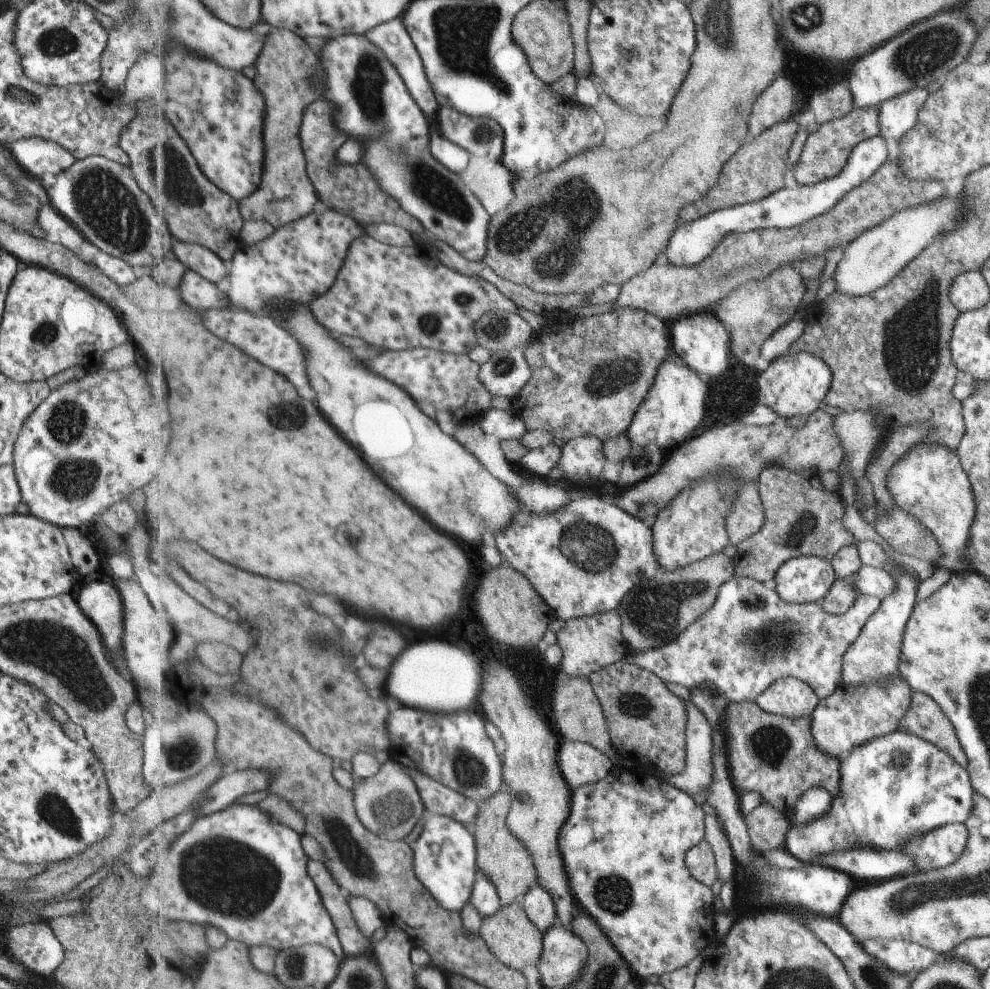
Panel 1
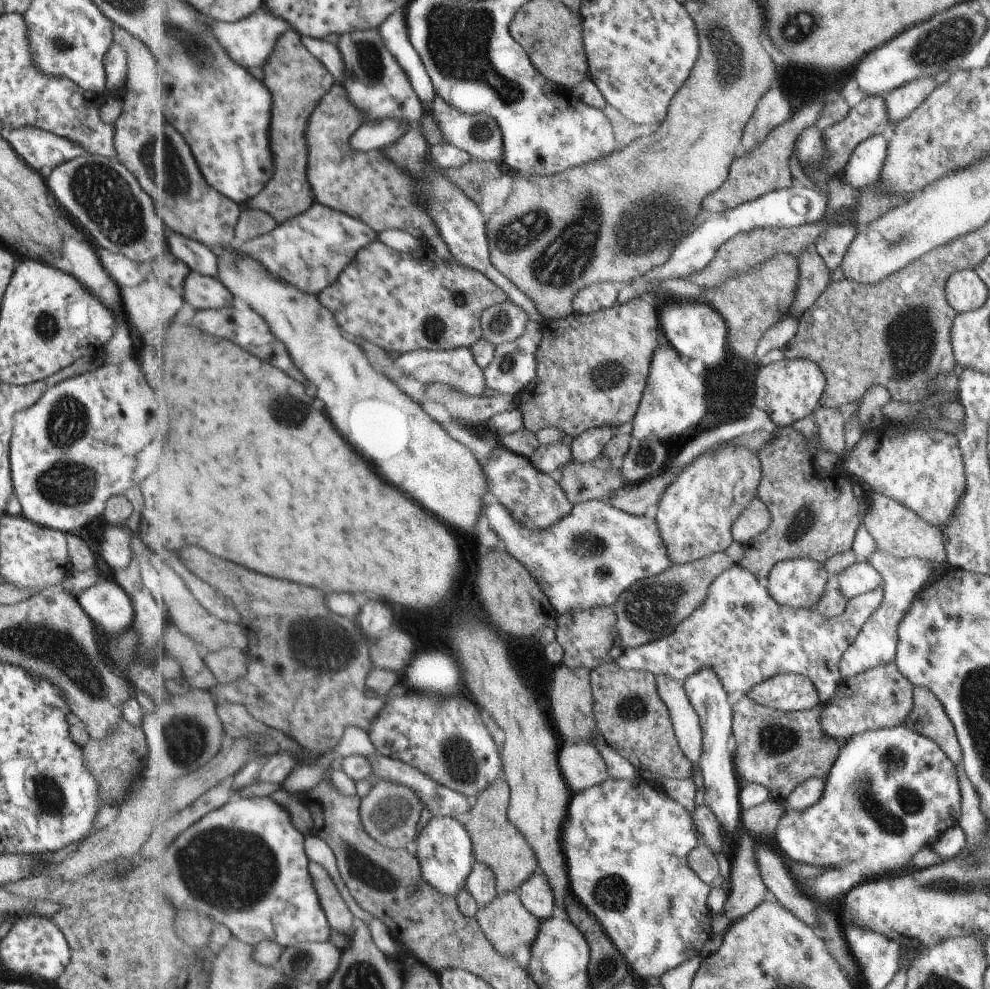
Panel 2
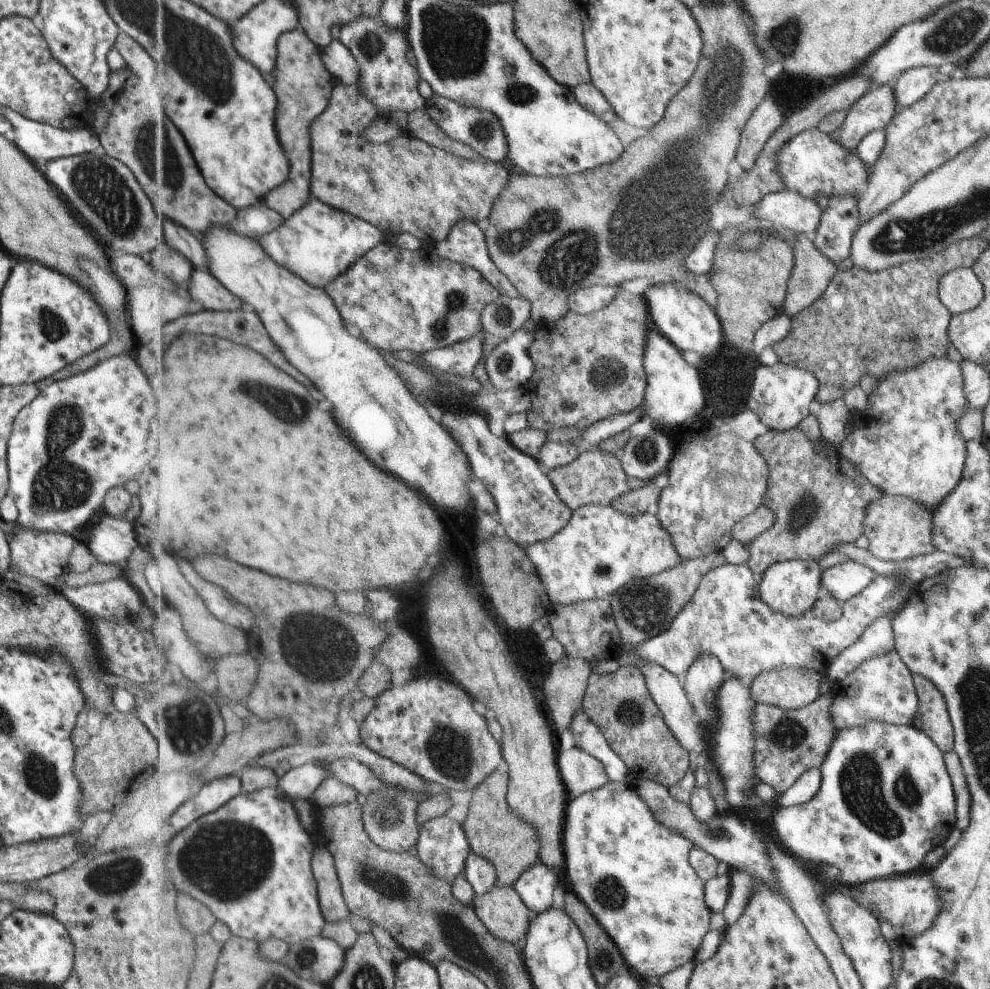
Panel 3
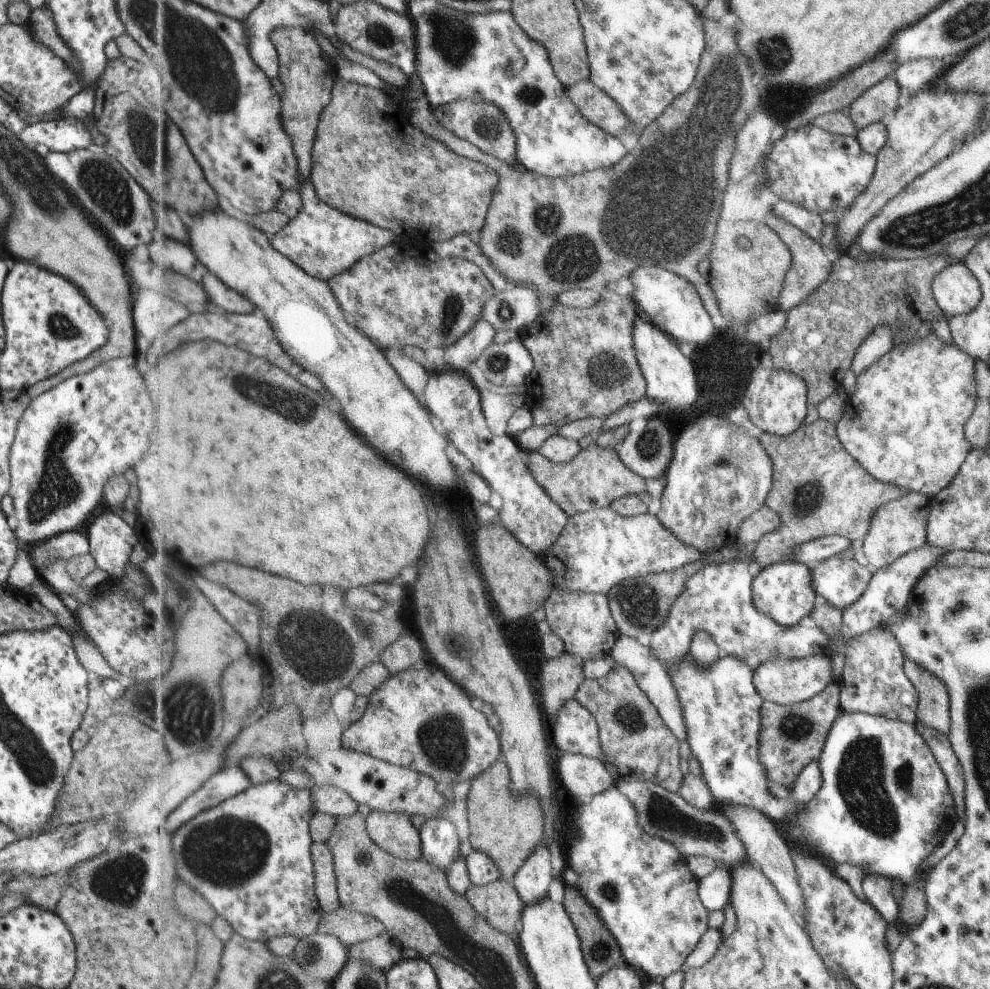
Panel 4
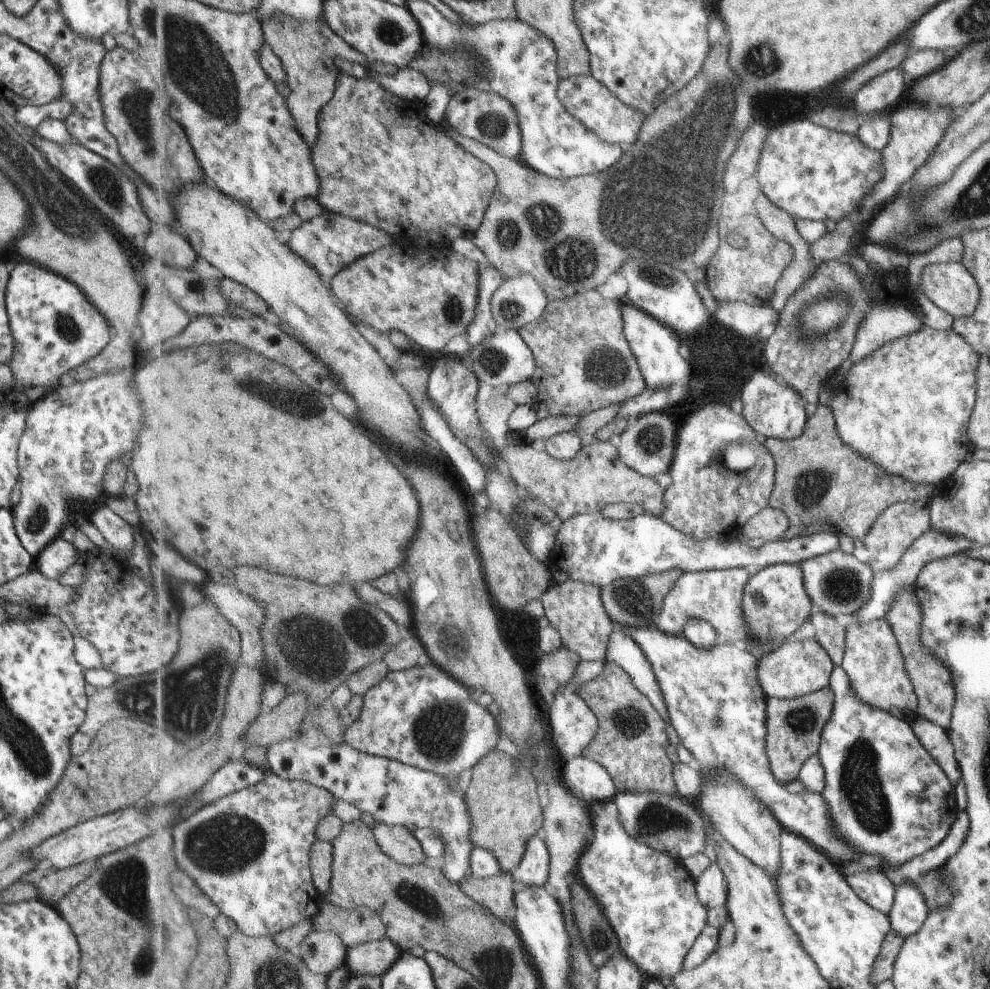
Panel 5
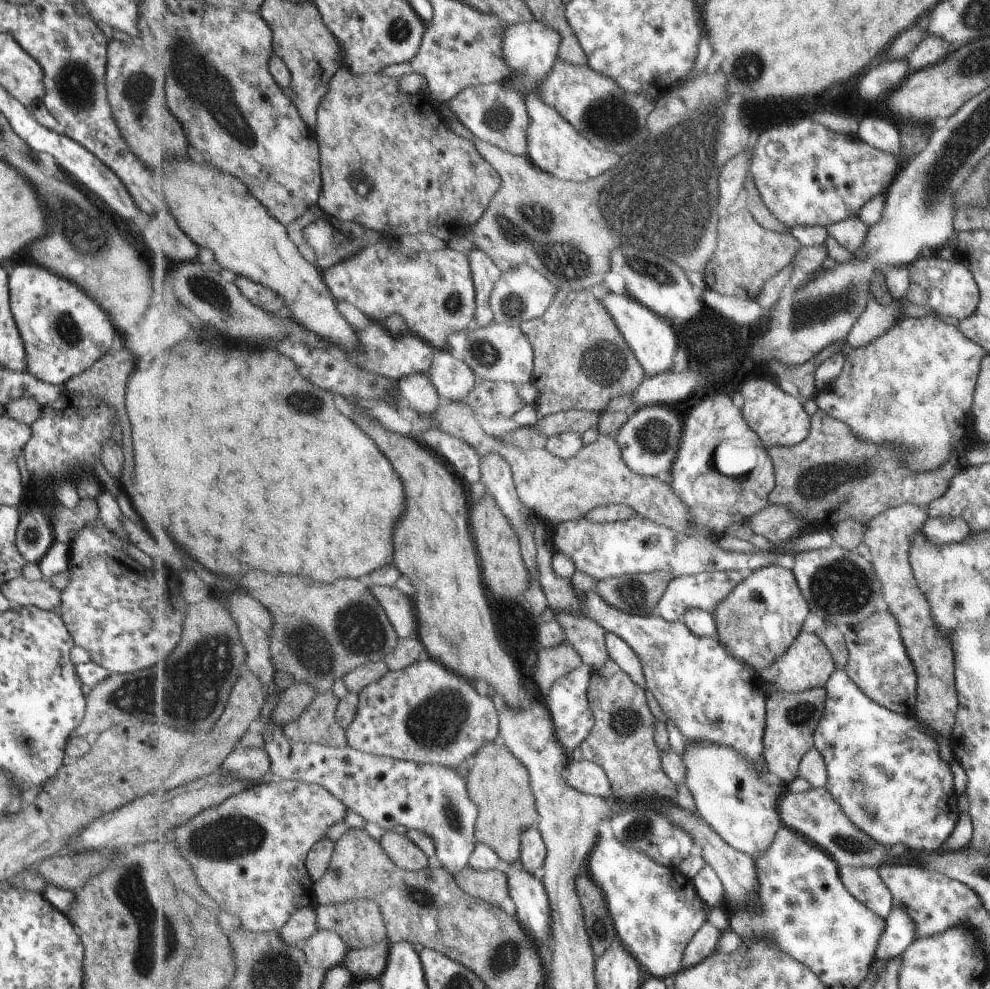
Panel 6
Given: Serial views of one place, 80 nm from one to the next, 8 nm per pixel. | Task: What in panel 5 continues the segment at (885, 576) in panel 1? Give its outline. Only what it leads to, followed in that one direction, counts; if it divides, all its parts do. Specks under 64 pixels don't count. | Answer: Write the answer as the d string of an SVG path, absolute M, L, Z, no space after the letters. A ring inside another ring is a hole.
M838 546L799 565L805 575L806 590L811 600L827 616L837 618L854 615L869 600L873 570L867 563L855 559L851 553L844 553Z

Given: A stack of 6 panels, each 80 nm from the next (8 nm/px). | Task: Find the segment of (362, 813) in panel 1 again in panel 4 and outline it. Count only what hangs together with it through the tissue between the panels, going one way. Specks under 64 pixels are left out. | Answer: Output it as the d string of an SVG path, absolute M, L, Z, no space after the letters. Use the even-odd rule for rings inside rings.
M373 811L367 817L367 822L371 838L383 850L406 861L423 859L420 829L411 824L409 815Z

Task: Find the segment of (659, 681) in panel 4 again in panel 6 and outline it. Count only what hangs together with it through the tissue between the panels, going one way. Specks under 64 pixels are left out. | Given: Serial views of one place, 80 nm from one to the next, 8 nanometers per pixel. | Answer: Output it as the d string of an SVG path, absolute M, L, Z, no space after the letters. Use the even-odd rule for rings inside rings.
M611 631L606 632L606 645L610 658L615 659L642 689L649 690L641 659L634 648L624 638Z

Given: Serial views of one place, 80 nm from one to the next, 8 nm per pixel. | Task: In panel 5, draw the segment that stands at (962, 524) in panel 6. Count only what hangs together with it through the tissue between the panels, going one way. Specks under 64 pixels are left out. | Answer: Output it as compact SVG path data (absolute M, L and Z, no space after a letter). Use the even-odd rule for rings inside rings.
M927 529L922 532L906 549L900 561L888 571L881 571L873 573L871 594L869 600L857 613L851 615L852 620L856 623L866 623L869 621L878 620L878 618L885 618L889 608L893 605L893 602L897 600L899 593L902 593L903 589L909 589L913 587L913 582L917 580L919 572L926 562L934 561L943 557L949 557L959 551L964 551L973 546L972 542L967 537L959 535L949 535L940 533L935 529Z

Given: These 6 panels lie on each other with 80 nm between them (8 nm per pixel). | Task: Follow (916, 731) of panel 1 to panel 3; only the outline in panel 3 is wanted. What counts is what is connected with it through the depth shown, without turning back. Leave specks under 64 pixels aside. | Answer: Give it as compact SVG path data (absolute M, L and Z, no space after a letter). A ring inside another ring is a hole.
M916 674L911 676L918 705L909 724L922 730L945 754L946 751L952 750L953 731L943 695L925 677Z

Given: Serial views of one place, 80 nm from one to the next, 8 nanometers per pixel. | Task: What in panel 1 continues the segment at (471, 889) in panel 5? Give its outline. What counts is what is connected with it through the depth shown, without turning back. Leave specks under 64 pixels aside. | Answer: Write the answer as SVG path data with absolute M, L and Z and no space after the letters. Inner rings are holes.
M515 902L511 906L503 905L497 916L484 918L481 935L491 952L511 970L522 972L527 964L538 967L542 961L544 934L531 922L522 902Z

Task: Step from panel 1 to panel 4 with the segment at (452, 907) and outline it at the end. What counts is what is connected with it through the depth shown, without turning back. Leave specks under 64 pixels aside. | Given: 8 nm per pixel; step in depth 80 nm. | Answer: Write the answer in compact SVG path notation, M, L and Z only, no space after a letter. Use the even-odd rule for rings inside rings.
M446 819L425 820L420 828L422 847L427 861L447 871L459 855L463 855L466 842L459 842L459 832Z

